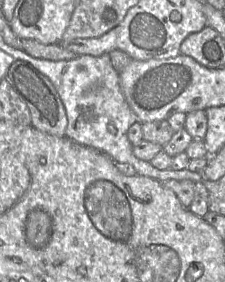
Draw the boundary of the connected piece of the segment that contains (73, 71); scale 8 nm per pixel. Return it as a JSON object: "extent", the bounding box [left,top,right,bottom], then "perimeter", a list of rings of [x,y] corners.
{"extent":[17,49,203,182],"perimeter":[[[20,49],[17,60],[23,60],[49,78],[56,88],[67,114],[65,136],[72,141],[94,148],[112,158],[114,162],[130,164],[138,175],[148,176],[160,182],[170,179],[203,182],[201,172],[189,169],[159,170],[149,162],[137,158],[132,144],[127,137],[129,127],[138,121],[136,114],[129,107],[120,88],[119,73],[114,69],[108,54],[100,56],[79,55],[72,60],[52,61],[32,57]]]}

